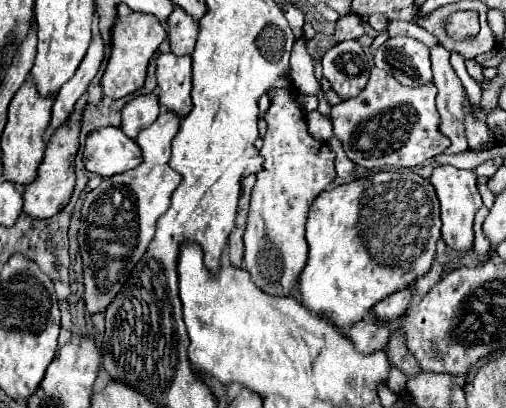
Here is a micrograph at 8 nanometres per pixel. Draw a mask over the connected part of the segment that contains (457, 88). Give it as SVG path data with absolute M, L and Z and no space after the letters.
M438 42L436 46L430 48L430 58L432 58L432 72L434 80L438 86L438 96L436 104L440 110L440 130L452 140L450 148L446 154L462 154L468 152L468 140L464 132L464 98L466 90L456 76L454 68L450 66L450 52L442 48Z

